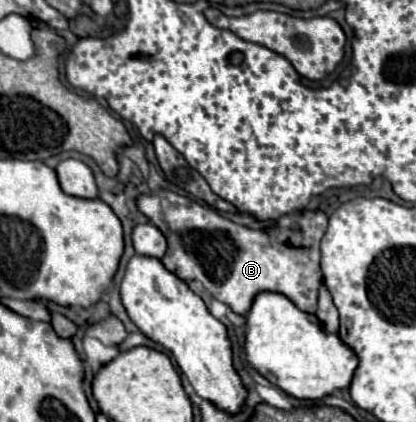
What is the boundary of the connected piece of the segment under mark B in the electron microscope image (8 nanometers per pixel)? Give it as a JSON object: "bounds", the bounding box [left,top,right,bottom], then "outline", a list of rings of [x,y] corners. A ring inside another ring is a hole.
{"bounds":[139,191,328,313],"outline":[[[173,191],[139,197],[139,209],[167,237],[169,247],[161,259],[163,265],[183,281],[201,281],[215,299],[229,305],[235,313],[249,313],[251,303],[263,291],[285,295],[305,313],[317,311],[317,291],[321,285],[320,242],[328,226],[325,213],[291,213],[277,219],[271,229],[255,231]]]}

